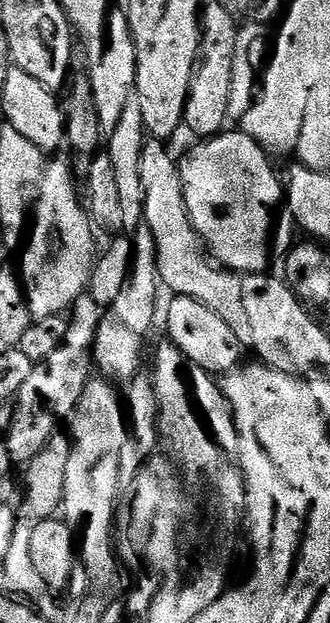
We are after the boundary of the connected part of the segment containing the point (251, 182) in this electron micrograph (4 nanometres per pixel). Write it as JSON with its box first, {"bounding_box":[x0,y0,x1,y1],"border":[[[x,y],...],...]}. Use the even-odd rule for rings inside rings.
{"bounding_box":[179,130,295,273],"border":[[[226,130],[208,141],[201,141],[184,160],[181,159],[179,167],[184,199],[197,235],[225,269],[235,273],[263,273],[270,268],[274,256],[285,257],[292,248],[294,234],[288,226],[293,227],[295,222],[284,201],[283,181],[275,174],[267,151],[244,131],[233,131]]]}

